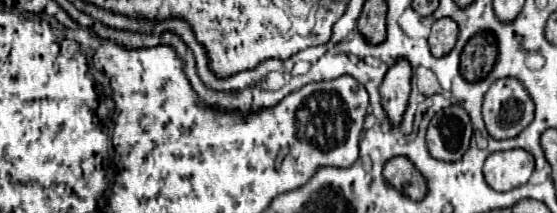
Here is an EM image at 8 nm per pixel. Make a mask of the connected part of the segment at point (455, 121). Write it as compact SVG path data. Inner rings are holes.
M450 105L438 111L426 133L430 153L442 161L458 161L470 145L472 121L460 105Z

